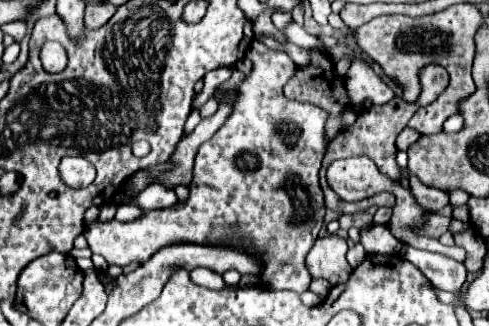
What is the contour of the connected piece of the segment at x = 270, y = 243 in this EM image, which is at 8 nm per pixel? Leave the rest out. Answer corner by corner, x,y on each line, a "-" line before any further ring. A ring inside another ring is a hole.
257,44
249,46
247,58
253,62
253,68
239,84
239,98
233,106
233,114
211,140
199,146
199,152
195,156
193,180
189,184
189,200
163,210
143,210
143,214
133,222
95,220
93,224
85,226
83,232
93,254
101,254
109,264
127,266
133,262
147,262
157,250
171,244
223,246
243,250
249,256
257,258
261,262
261,280
267,288
293,290
299,294
309,288
311,276
305,268
305,254
315,242
325,216
323,192
319,188
319,168
323,152
327,148
327,140
323,136
327,112
319,110
315,104
291,102
283,96
281,88
295,70
295,62
287,54
273,52
267,46

